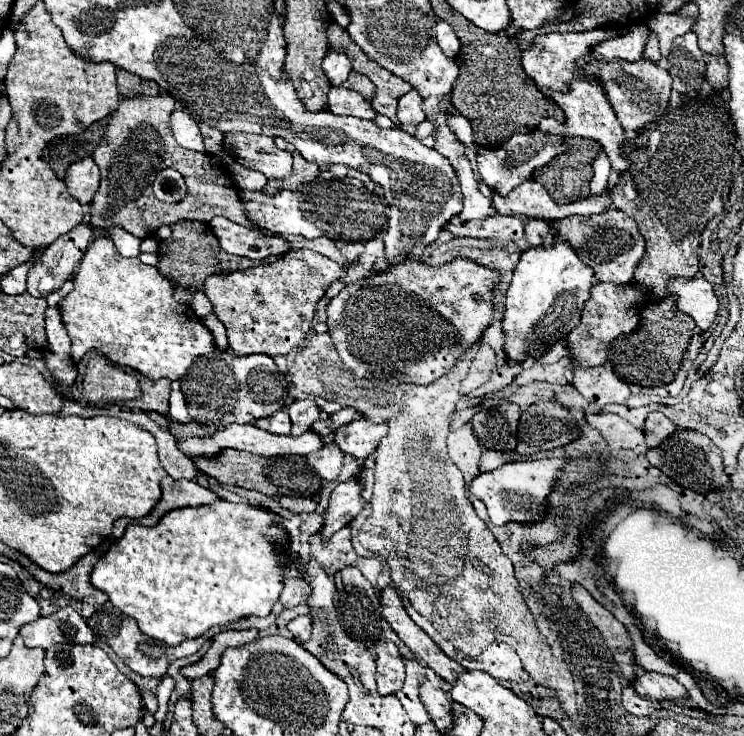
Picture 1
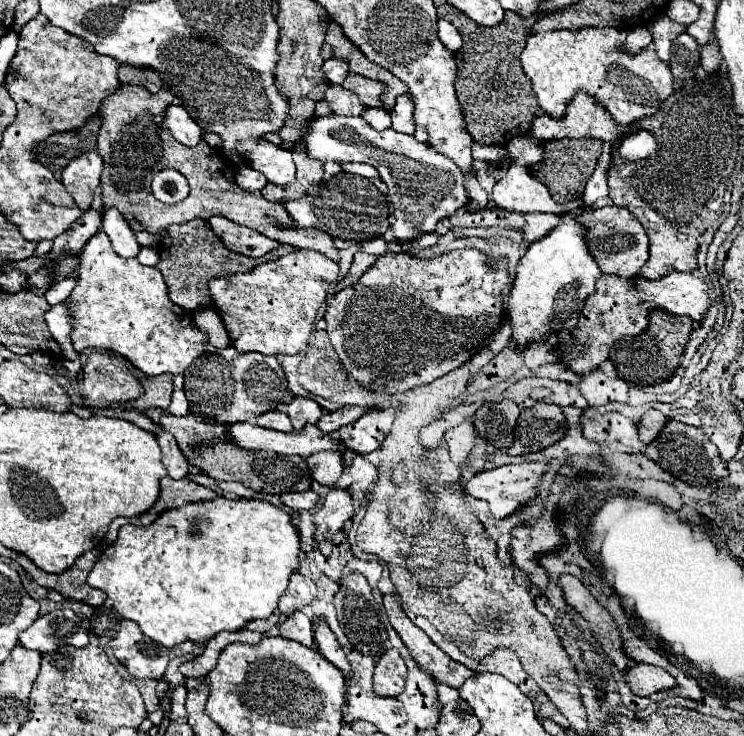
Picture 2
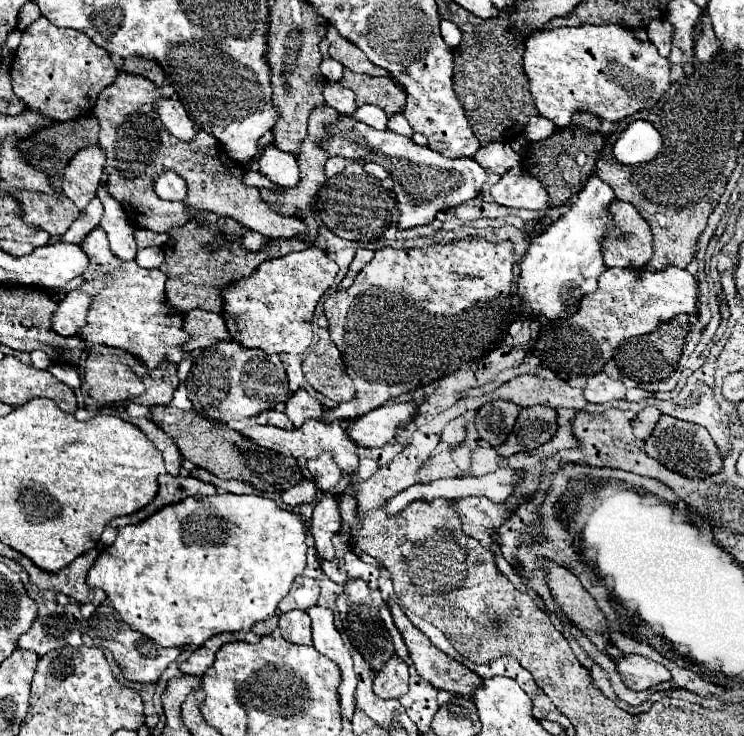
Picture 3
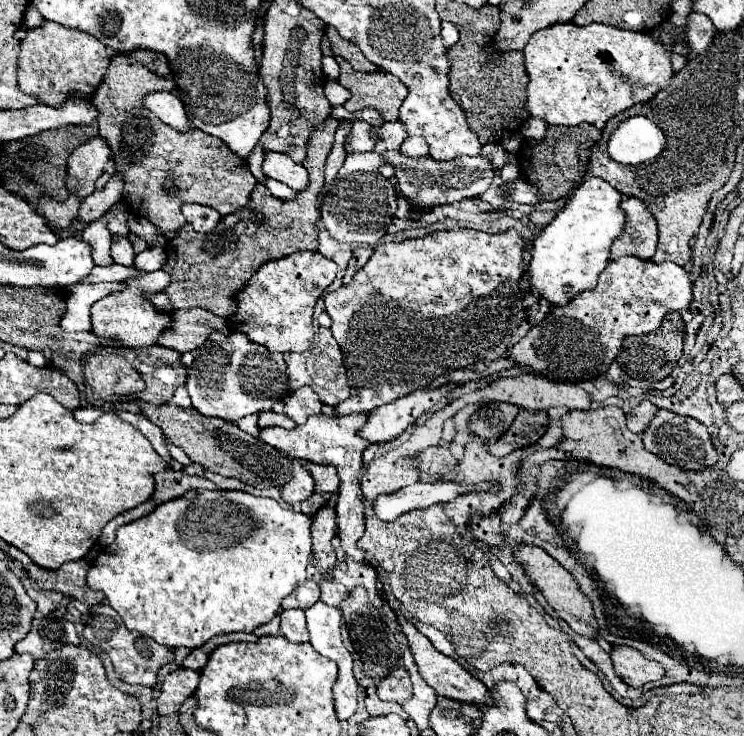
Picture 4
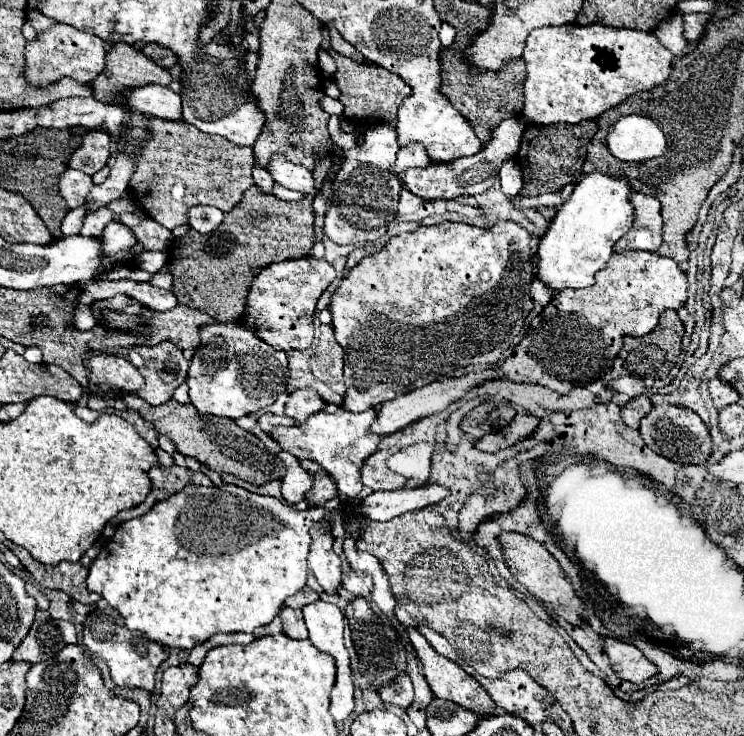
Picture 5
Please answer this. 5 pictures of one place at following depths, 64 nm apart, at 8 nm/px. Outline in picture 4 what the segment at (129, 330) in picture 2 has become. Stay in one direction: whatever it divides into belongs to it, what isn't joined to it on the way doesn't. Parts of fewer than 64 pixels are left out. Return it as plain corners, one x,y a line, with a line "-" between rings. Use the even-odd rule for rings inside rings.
106,214
100,216
98,220
90,222
84,232
82,238
92,244
92,252
94,252
94,260
98,266
110,266
114,260
110,256
110,232
106,226
-
164,270
142,272
140,278
126,280
128,288
122,292
114,292
98,300
92,306
92,330
102,338
116,338
126,348
146,348
156,344
158,336
168,328
168,314
156,310
146,298
144,292
162,292
170,284
170,274

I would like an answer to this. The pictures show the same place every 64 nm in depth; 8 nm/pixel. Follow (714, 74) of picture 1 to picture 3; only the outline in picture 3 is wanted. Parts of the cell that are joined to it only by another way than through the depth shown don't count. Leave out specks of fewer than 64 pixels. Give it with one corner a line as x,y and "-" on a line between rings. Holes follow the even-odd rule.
702,14
696,22
696,34
694,34
694,52
700,62
708,62
718,52
718,38
712,30
712,22
708,14

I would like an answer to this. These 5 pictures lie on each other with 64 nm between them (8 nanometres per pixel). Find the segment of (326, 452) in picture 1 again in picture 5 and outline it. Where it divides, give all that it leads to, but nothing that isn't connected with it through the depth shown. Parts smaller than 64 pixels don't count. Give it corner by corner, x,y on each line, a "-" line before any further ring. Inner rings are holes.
318,474
314,476
314,484
310,488
310,492
304,496
304,500
308,504
316,504
316,506
324,506
328,500
336,498
338,490
336,490
336,482
330,474

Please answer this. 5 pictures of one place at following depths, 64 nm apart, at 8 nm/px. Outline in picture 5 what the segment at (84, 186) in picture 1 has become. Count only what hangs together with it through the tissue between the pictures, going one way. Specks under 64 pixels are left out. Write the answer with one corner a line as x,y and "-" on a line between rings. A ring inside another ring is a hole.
86,130
82,134
82,146
74,150
68,166
78,168
86,174
100,170
110,156
110,136
104,130

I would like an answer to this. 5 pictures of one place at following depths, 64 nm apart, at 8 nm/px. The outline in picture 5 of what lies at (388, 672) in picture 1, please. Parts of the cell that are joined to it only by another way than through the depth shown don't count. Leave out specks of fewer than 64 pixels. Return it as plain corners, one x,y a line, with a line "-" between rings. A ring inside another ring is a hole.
404,674
404,676
398,676
394,680
394,684
380,688
380,698
386,704
394,704
394,706
400,706
400,708
408,710
412,700
414,700
414,690
412,690
410,678

